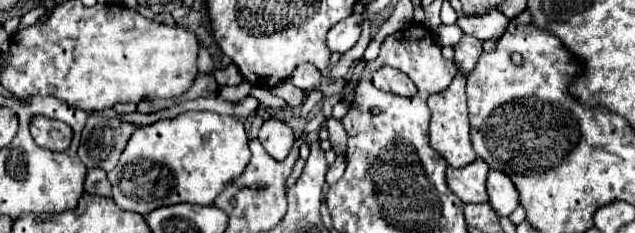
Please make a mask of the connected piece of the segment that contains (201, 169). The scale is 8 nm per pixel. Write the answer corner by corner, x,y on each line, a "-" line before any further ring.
186,111
174,119
160,119
152,125
140,127
130,137
120,163
114,171
108,173
112,183
112,197
120,209
150,213
164,205
176,203
198,203
198,205
214,205
214,199
224,191
224,187
240,177
250,161
248,135
244,123
232,115
218,115
212,111

